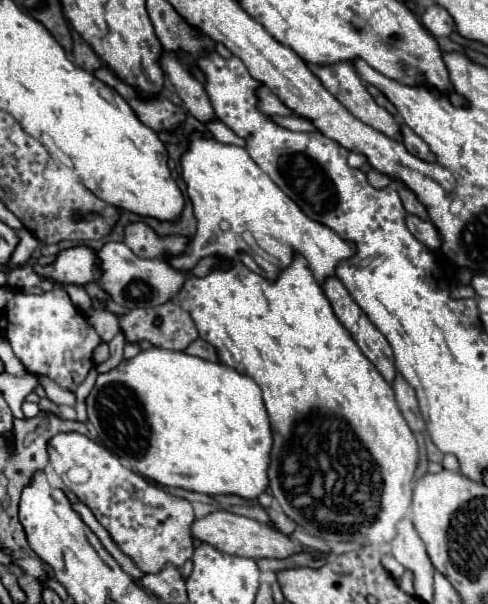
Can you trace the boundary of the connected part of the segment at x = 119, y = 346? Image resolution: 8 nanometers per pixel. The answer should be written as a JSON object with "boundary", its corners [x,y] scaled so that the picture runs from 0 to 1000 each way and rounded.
{"boundary":[[[244,548],[244,551],[223,565],[227,591],[223,591],[215,601],[199,604],[199,614],[211,618],[215,611],[232,611],[232,604],[240,604],[240,598],[248,598],[248,591],[252,591],[252,575],[256,575],[256,555],[252,555],[252,548]]]}

